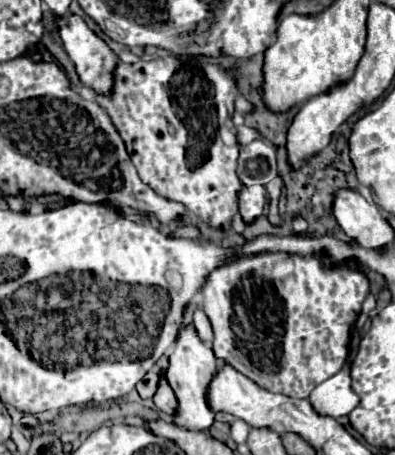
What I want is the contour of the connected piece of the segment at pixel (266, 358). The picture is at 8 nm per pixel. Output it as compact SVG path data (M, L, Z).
M262 253L252 259L240 257L240 261L212 271L204 287L204 311L214 327L214 355L270 393L308 399L316 385L344 367L350 331L368 293L370 281L360 269L324 267L316 255Z

